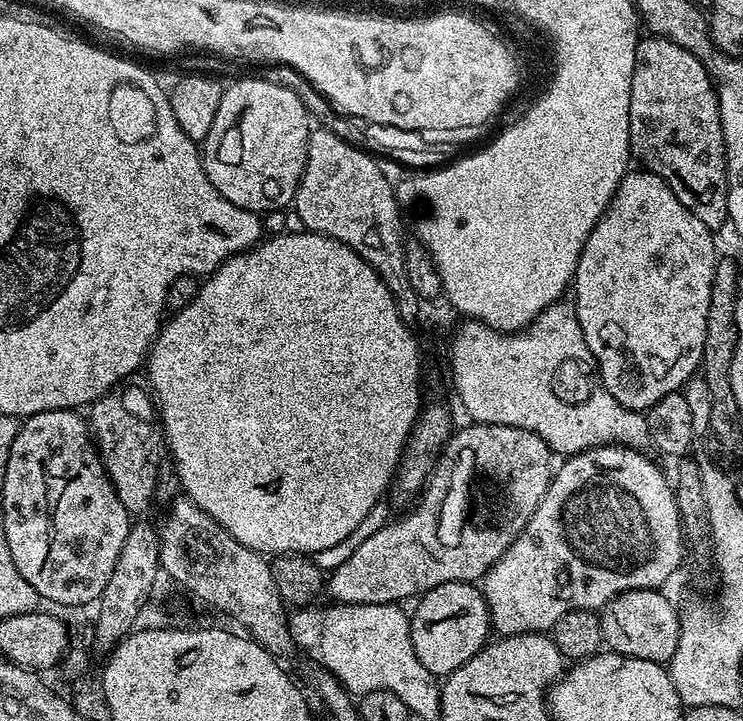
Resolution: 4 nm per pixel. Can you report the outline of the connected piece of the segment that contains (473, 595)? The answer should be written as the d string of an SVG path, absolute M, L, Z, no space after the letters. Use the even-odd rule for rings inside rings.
M466 580L442 582L442 586L434 586L434 590L424 593L415 604L416 609L410 612L409 626L414 654L435 678L447 678L451 672L458 670L458 666L470 662L470 658L474 658L474 654L489 643L488 603L475 583Z

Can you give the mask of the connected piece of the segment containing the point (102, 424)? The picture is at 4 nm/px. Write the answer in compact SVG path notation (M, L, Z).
M117 386L105 396L92 401L90 411L86 419L90 425L90 431L94 437L94 443L100 453L100 460L104 464L106 474L111 478L114 490L122 502L122 506L130 514L144 512L152 504L152 496L157 495L156 477L162 467L162 440L159 435L152 436L152 424L148 421L147 411L144 408L136 408L136 386L128 386L123 392L123 387Z

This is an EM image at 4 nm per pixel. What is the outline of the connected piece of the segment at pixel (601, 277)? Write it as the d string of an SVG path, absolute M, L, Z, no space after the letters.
M647 170L639 171L629 171L622 178L610 206L604 211L602 218L594 226L590 238L584 244L584 250L576 267L574 303L576 317L582 326L582 334L586 334L586 346L590 346L590 350L594 354L596 366L600 369L600 377L606 390L610 390L610 394L614 394L614 398L618 398L618 402L622 402L622 406L633 408L636 412L644 412L654 407L664 395L681 391L684 388L683 384L695 372L697 375L698 369L701 367L707 336L706 318L710 310L710 290L718 253L716 253L716 244L712 241L713 229L698 222L698 218L694 218L694 214L690 214L690 210L686 210L686 206L682 206L682 202L678 202L678 198L674 198L674 190L670 190L670 186L666 186L666 182L662 182L662 178L658 178L653 172Z

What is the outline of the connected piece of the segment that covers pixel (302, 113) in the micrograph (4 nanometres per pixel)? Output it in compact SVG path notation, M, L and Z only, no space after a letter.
M240 80L237 84L228 84L222 94L222 102L218 102L218 114L214 114L214 126L210 126L210 134L202 141L202 159L204 169L218 194L226 198L234 206L238 206L247 212L265 214L264 212L276 212L279 208L284 208L293 203L296 198L296 191L300 185L300 179L304 173L304 163L308 153L308 112L304 109L304 104L300 101L300 96L292 88L287 88L284 84L275 84L272 80Z

